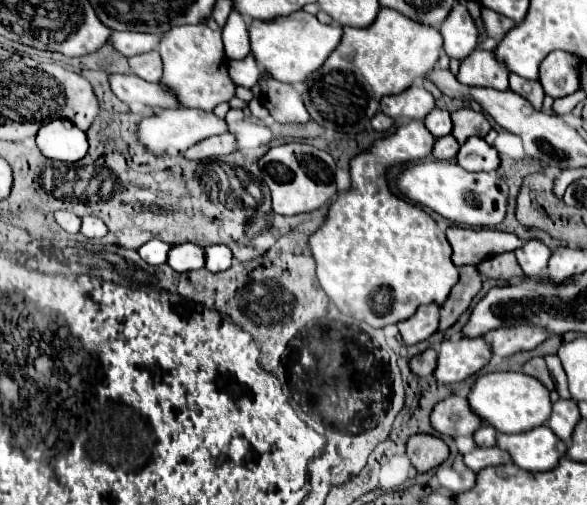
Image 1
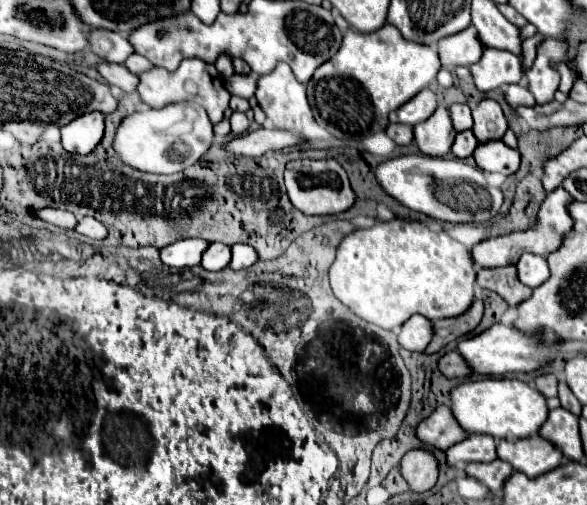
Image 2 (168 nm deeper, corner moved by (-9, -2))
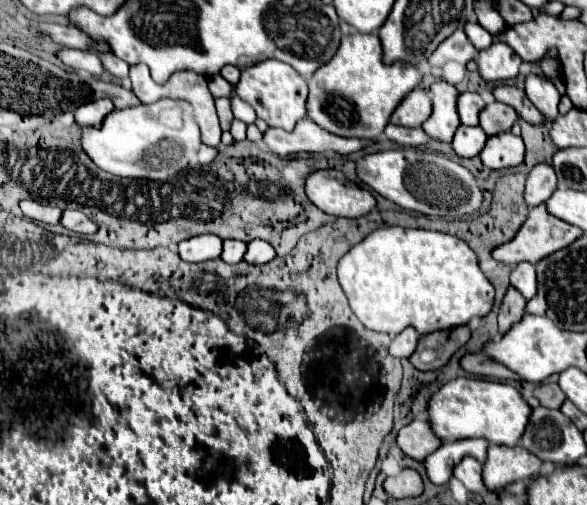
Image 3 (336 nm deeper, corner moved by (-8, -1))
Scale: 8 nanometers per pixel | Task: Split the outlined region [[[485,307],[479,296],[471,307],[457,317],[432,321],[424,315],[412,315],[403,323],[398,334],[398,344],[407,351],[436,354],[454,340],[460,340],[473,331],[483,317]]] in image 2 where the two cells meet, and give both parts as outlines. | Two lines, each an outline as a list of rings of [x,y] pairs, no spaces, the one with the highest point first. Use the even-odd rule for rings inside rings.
[[[479,296],[473,299],[471,307],[457,317],[443,318],[434,322],[434,335],[432,342],[426,347],[425,354],[436,354],[440,349],[454,340],[460,340],[473,331],[483,317],[485,307]]]
[[[412,315],[403,323],[398,344],[407,351],[425,352],[434,335],[434,322],[424,315]]]

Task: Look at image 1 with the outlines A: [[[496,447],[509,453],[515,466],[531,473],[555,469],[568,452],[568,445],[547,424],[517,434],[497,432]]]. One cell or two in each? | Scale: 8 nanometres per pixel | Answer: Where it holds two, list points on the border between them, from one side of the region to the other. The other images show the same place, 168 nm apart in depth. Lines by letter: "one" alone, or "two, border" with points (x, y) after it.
A: one

